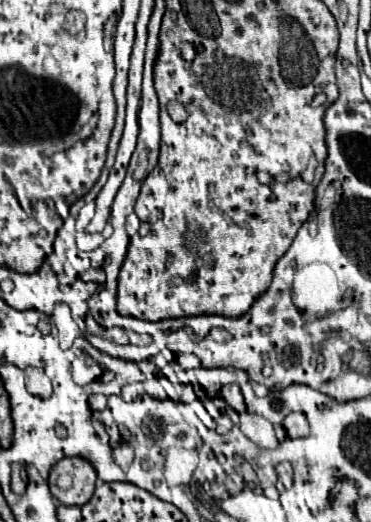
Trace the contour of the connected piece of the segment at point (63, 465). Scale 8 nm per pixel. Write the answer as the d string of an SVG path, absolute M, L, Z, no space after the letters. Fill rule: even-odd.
M63 458L59 460L51 474L49 474L49 488L51 494L65 506L81 506L87 502L87 498L91 498L91 490L95 490L95 470L93 466L83 460L83 458ZM65 472L69 476L73 476L73 486L69 490L61 490L57 486L57 478L59 474Z

